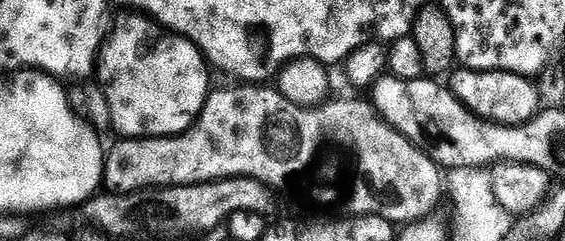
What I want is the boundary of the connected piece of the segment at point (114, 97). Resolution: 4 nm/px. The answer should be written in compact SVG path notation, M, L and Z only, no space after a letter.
M148 18L134 19L138 20L126 20L122 28L115 27L112 37L100 53L100 76L102 72L103 78L106 79L104 91L108 98L108 106L112 110L113 131L123 132L126 135L123 137L126 138L179 136L193 126L210 98L212 85L208 61L198 49L198 45L192 41L167 32L162 25Z

